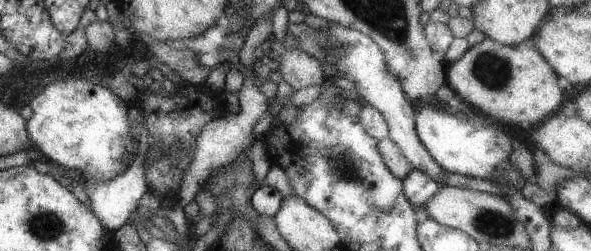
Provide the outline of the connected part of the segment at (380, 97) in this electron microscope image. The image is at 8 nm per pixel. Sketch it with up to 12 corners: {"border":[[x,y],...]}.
{"border":[[332,23],[324,62],[356,84],[415,169],[445,172],[421,144],[416,108],[362,32]]}

